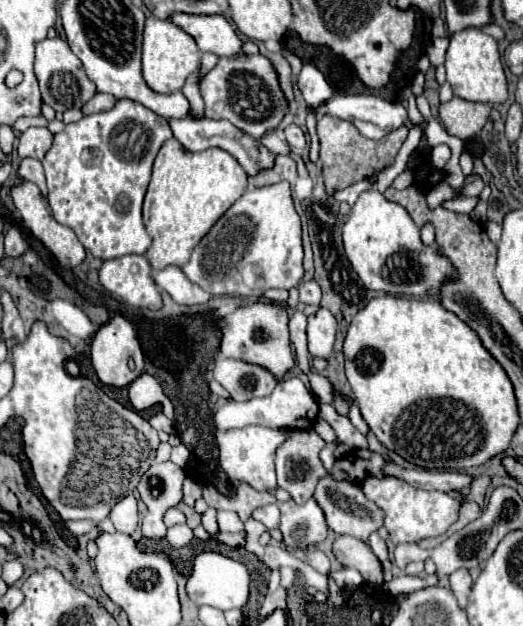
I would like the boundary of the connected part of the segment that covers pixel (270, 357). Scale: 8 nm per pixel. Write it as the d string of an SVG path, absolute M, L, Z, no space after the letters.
M248 303L246 307L238 307L234 313L226 315L218 323L222 327L222 353L224 357L232 357L244 363L260 365L268 369L278 381L294 367L296 359L292 355L290 333L288 333L288 311L286 307L274 303Z

